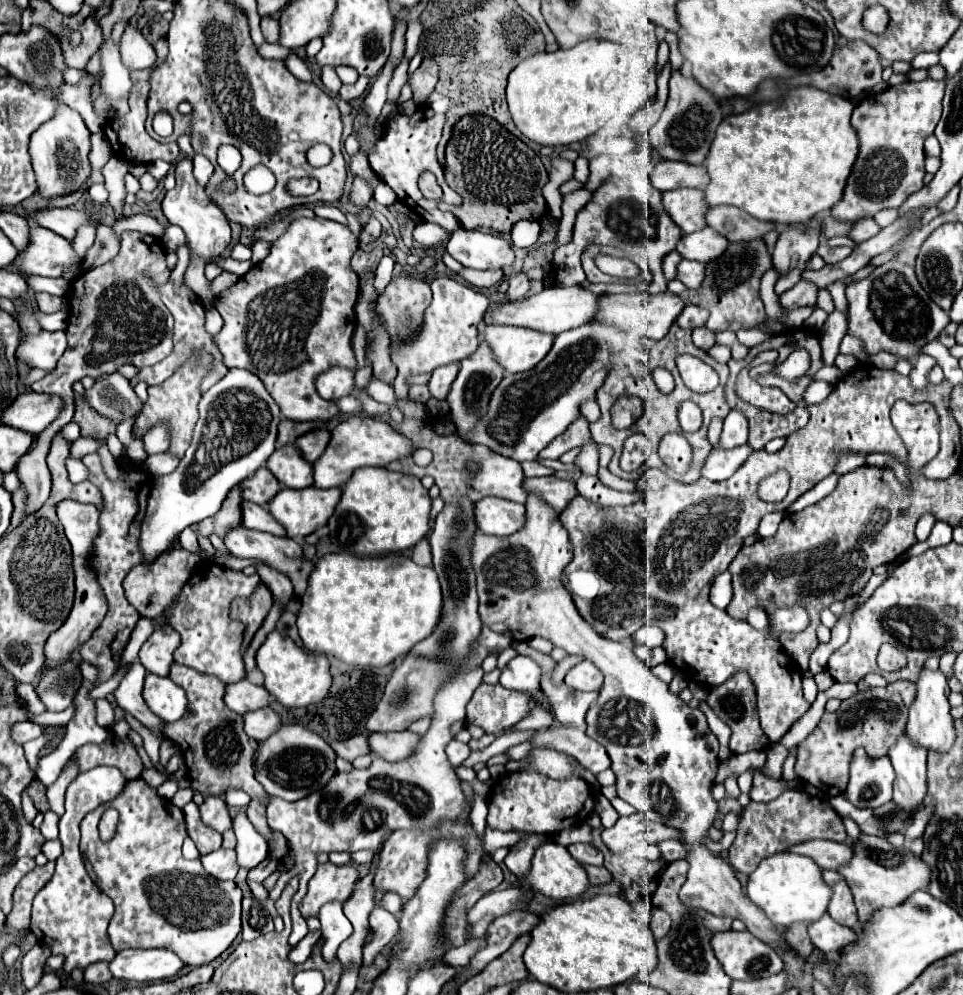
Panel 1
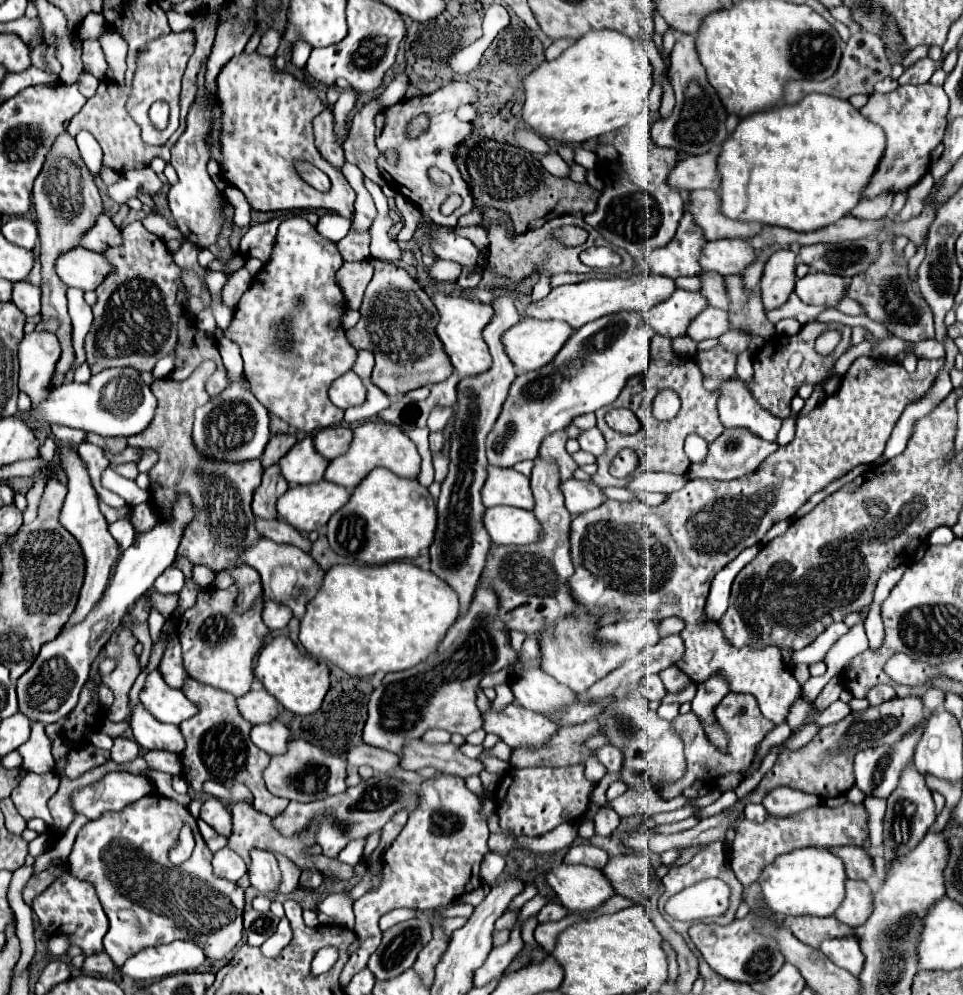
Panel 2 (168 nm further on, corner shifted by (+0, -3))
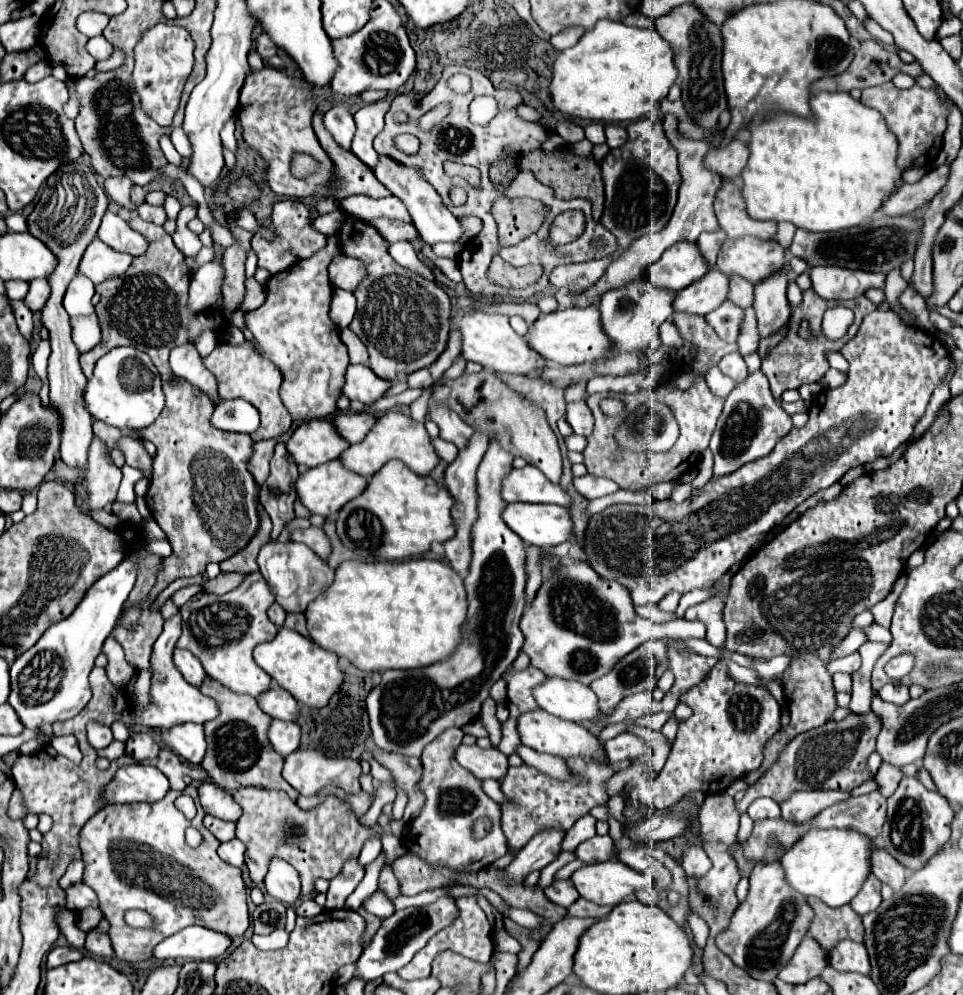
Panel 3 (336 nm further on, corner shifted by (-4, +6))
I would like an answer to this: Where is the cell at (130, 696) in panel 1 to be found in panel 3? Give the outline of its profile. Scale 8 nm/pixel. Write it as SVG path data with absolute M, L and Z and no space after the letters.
M182 724L174 726L170 732L160 732L164 742L174 750L178 756L186 758L190 764L200 764L206 754L206 738L204 738L204 726L200 724Z

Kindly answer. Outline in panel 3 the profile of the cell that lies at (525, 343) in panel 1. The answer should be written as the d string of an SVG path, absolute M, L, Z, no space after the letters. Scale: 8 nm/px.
M598 306L588 308L566 308L556 310L552 314L542 314L528 332L528 344L542 354L550 364L582 364L582 362L598 362L610 356L610 338L602 332Z

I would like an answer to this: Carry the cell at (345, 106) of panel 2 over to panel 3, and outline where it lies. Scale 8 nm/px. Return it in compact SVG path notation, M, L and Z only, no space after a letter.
M336 104L332 110L324 114L324 128L332 134L338 146L342 146L344 150L350 150L352 138L356 134L356 124L354 124L354 116L346 106Z

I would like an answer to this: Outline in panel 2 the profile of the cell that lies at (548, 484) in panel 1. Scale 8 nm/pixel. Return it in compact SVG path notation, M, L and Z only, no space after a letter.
M568 479L560 483L560 491L566 499L566 509L572 515L584 513L588 509L594 509L606 501L606 495L594 481L578 481L578 479Z

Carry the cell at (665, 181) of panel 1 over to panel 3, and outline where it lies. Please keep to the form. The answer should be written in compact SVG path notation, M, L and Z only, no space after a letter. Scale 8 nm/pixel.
M734 140L730 142L730 146L726 148L714 148L708 156L706 156L706 166L710 170L714 170L716 174L720 174L722 178L738 178L742 168L746 166L746 160L750 156L748 144L742 140Z

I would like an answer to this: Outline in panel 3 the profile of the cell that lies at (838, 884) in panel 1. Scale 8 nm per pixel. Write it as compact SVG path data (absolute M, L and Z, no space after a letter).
M870 874L868 880L864 882L862 890L852 898L850 906L852 906L860 916L862 916L862 914L868 914L868 912L874 912L874 910L880 906L880 902L882 902L880 888L882 888L882 882L880 882L874 874Z

